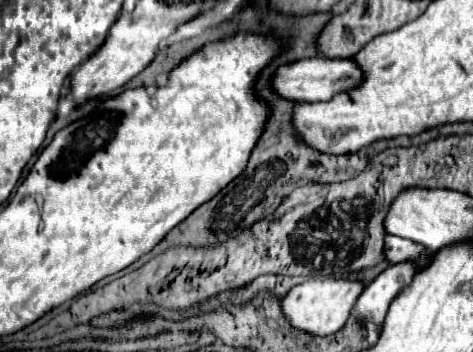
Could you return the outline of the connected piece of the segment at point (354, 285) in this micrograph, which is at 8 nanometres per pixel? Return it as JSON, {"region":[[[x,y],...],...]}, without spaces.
{"region":[[[308,277],[302,285],[296,285],[286,293],[286,297],[282,301],[282,309],[284,309],[290,325],[304,329],[312,335],[330,335],[346,325],[358,297],[362,295],[364,289],[366,289],[366,283],[360,279],[348,279],[348,277],[312,279],[312,277]]]}

